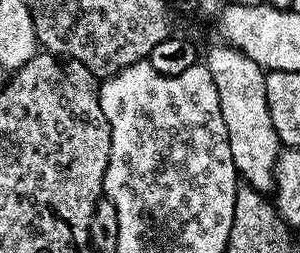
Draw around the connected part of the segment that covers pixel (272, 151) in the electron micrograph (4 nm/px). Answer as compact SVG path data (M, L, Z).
M219 44L208 50L206 65L214 76L214 88L218 88L222 120L226 120L226 132L230 140L230 156L234 156L236 173L247 185L261 192L268 192L276 184L276 162L280 159L282 143L266 104L266 73L254 60L233 46Z

